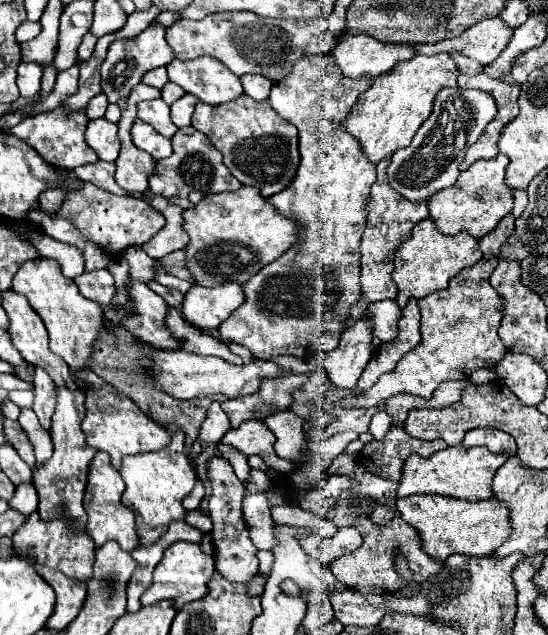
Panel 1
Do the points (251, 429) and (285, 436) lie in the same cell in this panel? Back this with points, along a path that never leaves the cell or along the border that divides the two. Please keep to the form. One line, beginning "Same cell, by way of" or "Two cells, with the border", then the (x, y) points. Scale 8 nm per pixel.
Two cells, with the border (264, 421), (268, 430), (275, 436), (274, 450), (277, 452), (277, 455), (296, 464)

